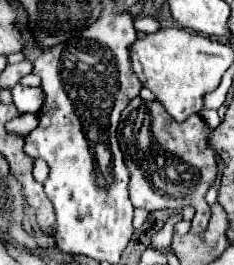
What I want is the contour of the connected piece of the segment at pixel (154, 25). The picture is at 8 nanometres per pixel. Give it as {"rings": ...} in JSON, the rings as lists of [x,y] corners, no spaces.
{"rings":[[[142,16],[142,18],[136,18],[134,22],[136,30],[142,30],[142,32],[158,32],[160,30],[160,22],[154,18],[154,16]]]}

